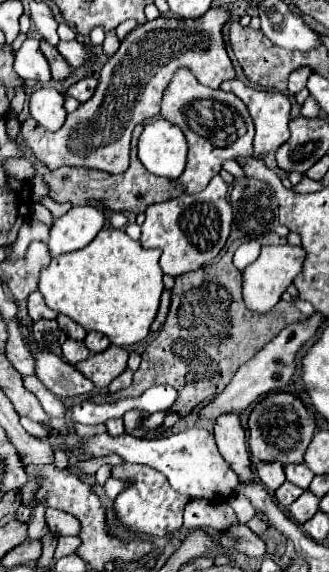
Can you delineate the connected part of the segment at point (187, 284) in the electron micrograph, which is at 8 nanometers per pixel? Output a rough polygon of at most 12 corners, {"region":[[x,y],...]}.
{"region":[[232,264],[176,278],[168,318],[142,354],[136,398],[170,384],[186,418],[288,324],[284,300],[244,306]]}

